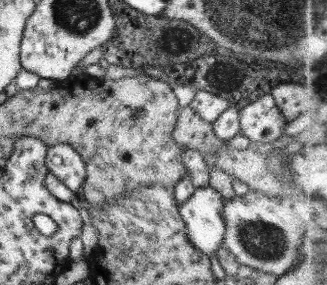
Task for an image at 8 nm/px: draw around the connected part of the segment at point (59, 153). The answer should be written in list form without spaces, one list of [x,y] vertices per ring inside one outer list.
[[[67,144],[48,146],[45,156],[47,169],[71,191],[79,194],[86,178],[84,161],[73,147]]]

